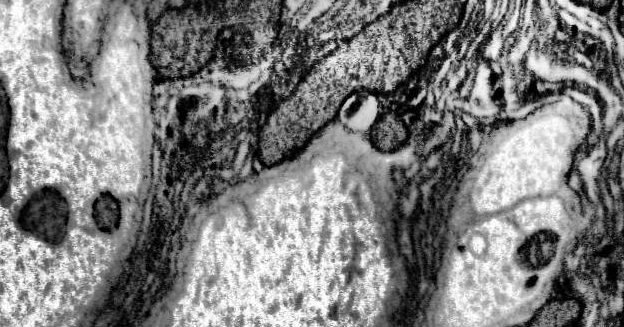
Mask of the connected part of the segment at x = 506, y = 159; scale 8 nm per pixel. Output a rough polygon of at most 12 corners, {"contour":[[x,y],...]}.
{"contour":[[571,97],[491,133],[469,207],[555,195],[589,133]]}

